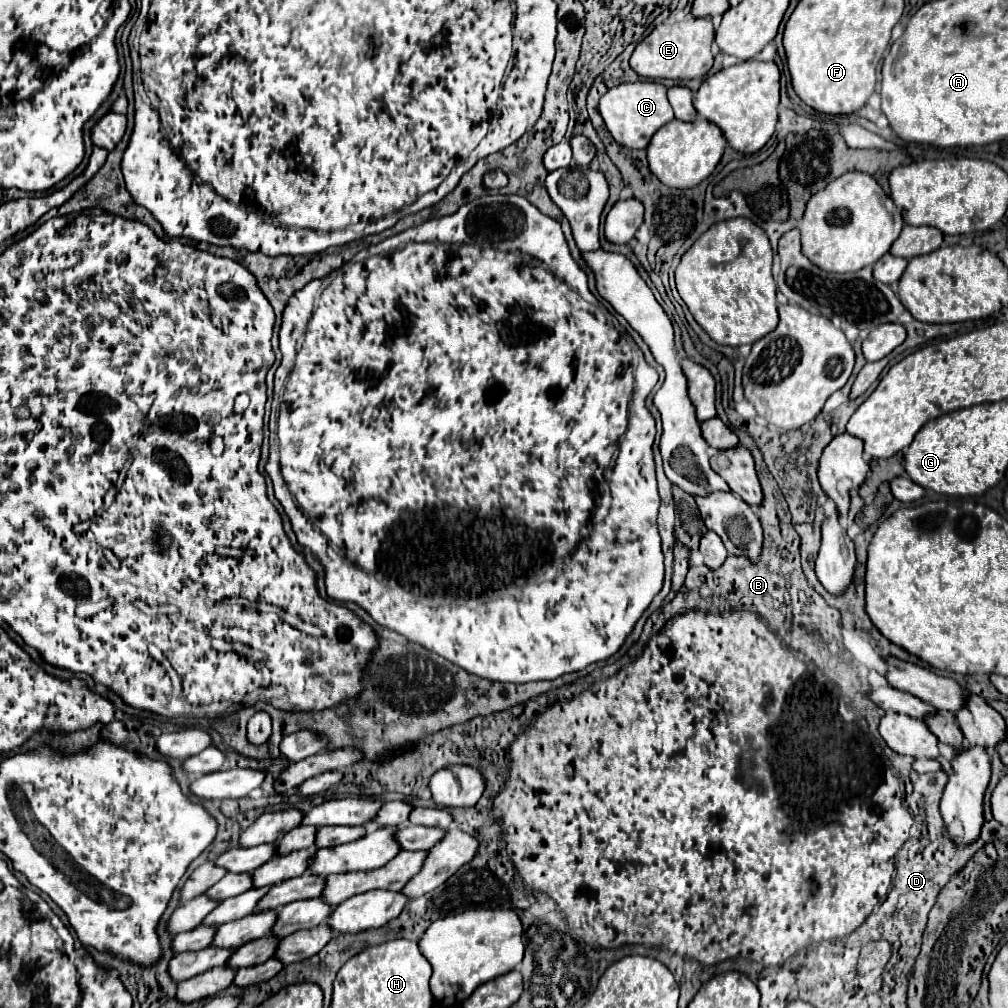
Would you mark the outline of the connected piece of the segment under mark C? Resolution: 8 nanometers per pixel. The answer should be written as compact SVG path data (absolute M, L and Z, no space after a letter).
M640 81L640 83L622 83L612 87L600 99L600 115L606 123L606 129L616 139L616 143L628 149L646 149L652 135L666 123L674 119L672 107L668 105L668 89L654 81Z

